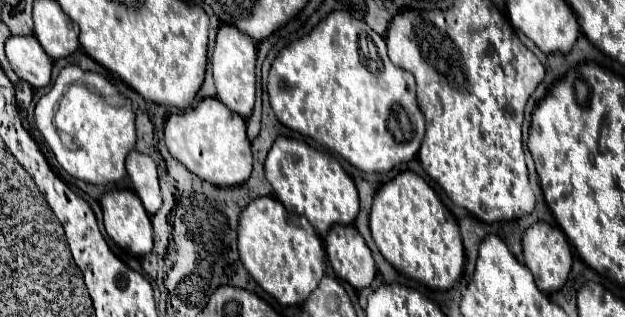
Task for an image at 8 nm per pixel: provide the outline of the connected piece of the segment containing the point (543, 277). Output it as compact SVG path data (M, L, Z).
M537 222L523 234L523 256L535 284L545 294L557 292L571 272L571 246L559 228Z

